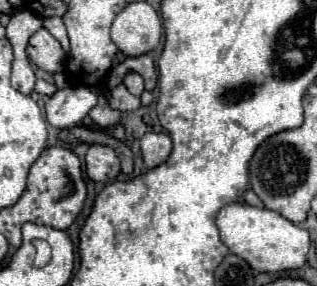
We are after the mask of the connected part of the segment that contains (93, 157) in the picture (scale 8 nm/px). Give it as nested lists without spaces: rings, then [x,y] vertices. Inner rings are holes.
[[[93,144],[85,156],[85,162],[87,162],[87,174],[93,182],[111,182],[121,172],[115,150],[103,144]]]

